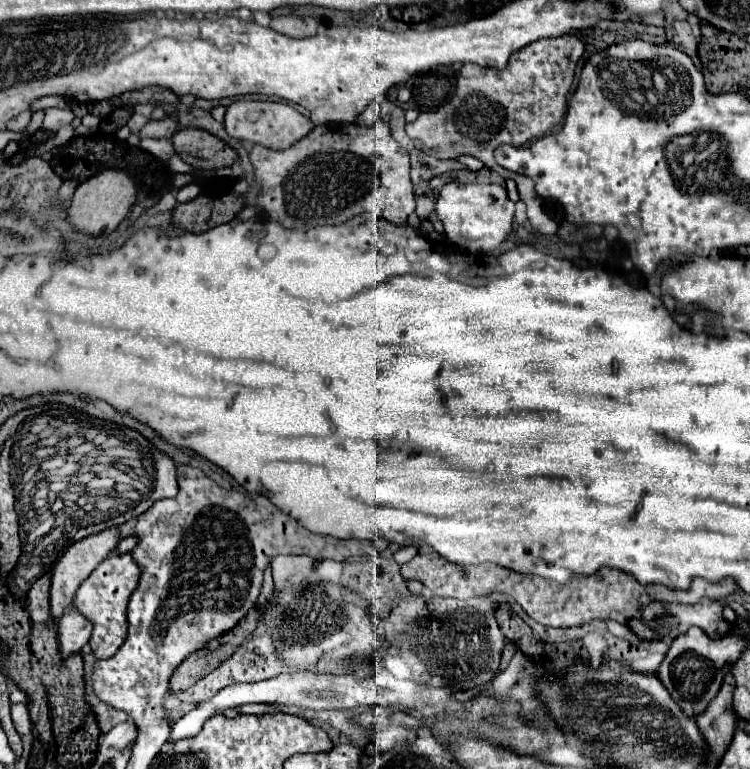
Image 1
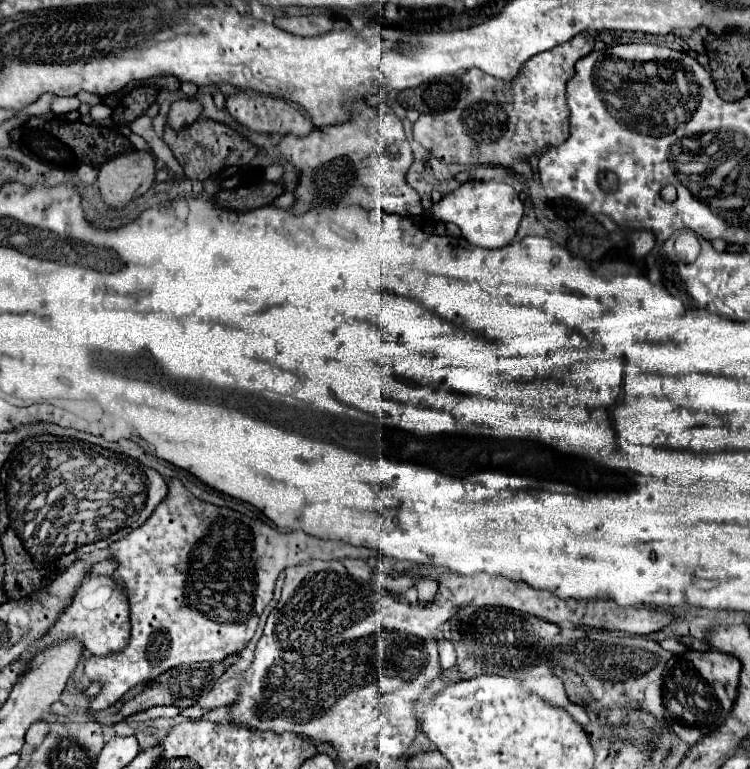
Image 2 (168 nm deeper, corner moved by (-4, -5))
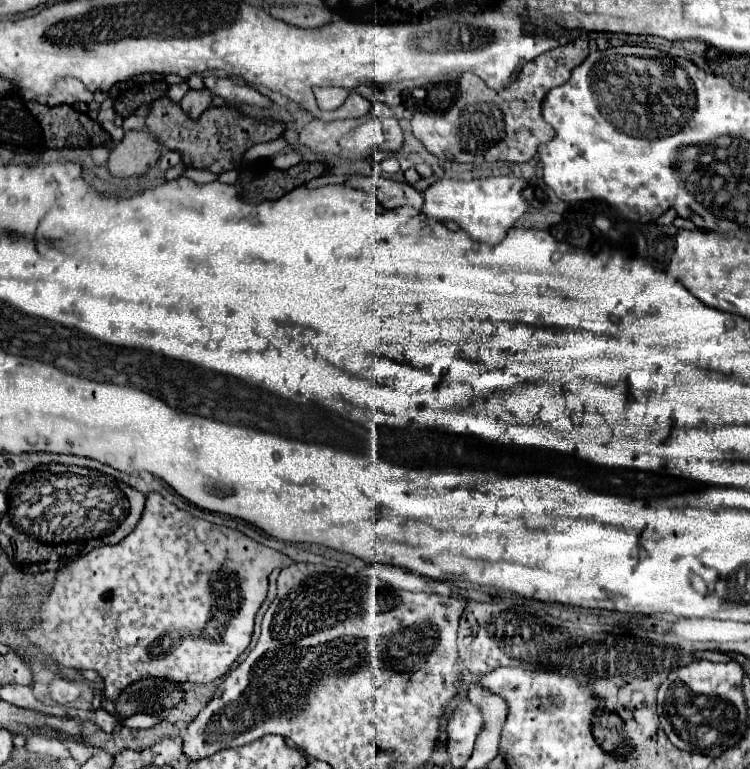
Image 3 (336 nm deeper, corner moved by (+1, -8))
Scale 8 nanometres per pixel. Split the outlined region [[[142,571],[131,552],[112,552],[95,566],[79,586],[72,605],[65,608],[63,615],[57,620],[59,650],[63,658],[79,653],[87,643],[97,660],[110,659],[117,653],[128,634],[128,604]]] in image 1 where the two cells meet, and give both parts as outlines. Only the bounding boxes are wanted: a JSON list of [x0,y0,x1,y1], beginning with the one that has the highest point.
[[72,552,142,660],[57,605,93,656]]

